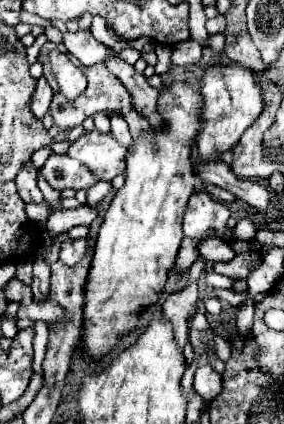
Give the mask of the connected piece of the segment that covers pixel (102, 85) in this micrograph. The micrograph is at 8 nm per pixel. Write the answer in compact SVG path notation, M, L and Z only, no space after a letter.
M40 52L40 60L42 60L42 64L44 64L44 76L46 76L46 80L50 82L52 90L54 90L54 100L52 100L52 106L50 106L52 116L54 116L54 124L56 124L62 132L80 126L80 124L84 122L84 118L100 112L100 110L112 110L112 112L114 112L114 110L120 110L122 116L126 118L126 122L128 122L130 132L132 132L134 138L140 138L140 134L144 134L144 130L152 128L152 126L148 126L148 122L146 122L140 114L136 114L136 112L132 110L128 90L124 88L124 84L122 84L114 74L108 72L106 64L94 64L94 66L90 66L90 68L84 68L84 74L86 74L86 78L88 78L88 88L84 90L84 94L80 94L80 98L68 102L68 98L64 98L64 94L60 94L60 90L58 90L58 86L56 86L56 78L54 78L54 74L52 74L52 70L50 70L50 62L48 62L48 56L44 56L44 52Z

